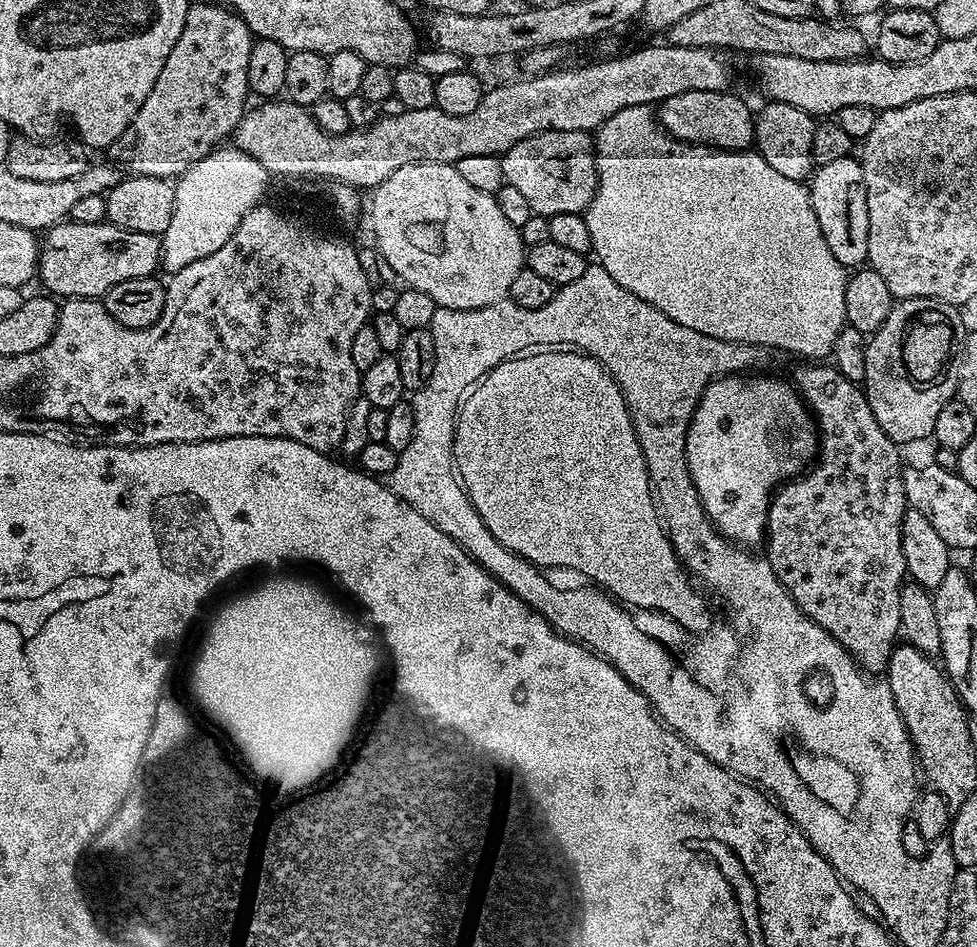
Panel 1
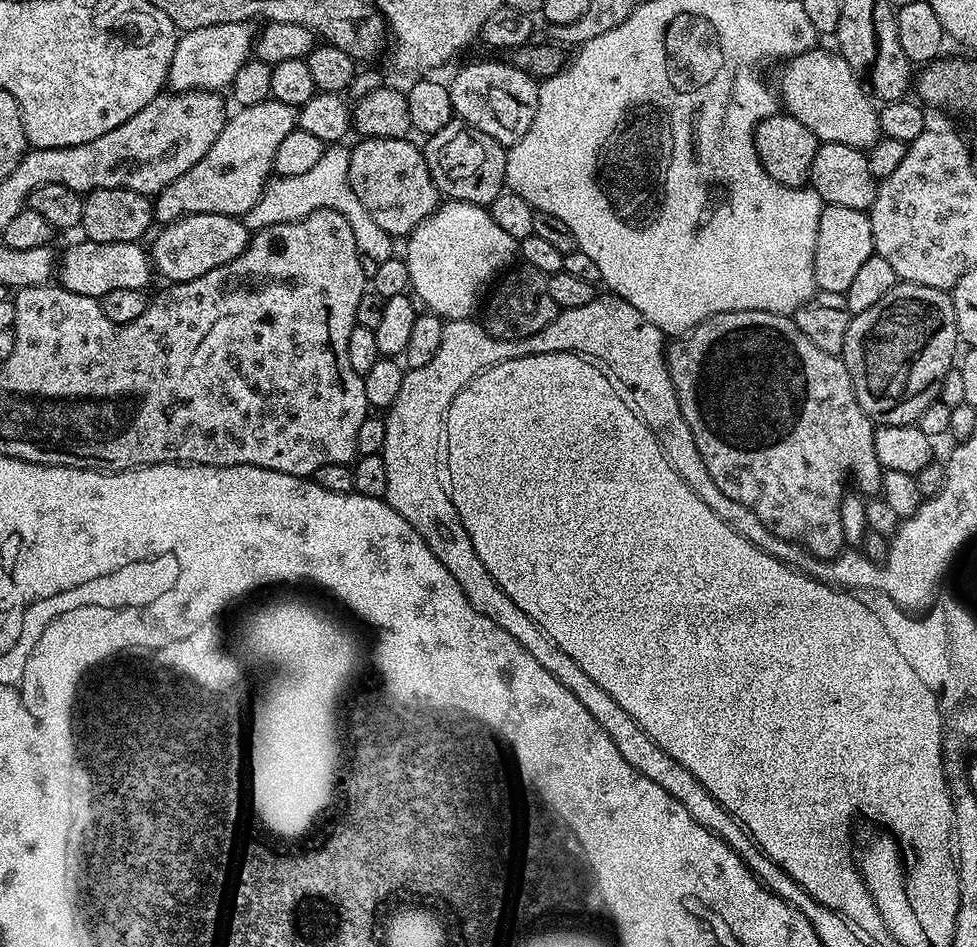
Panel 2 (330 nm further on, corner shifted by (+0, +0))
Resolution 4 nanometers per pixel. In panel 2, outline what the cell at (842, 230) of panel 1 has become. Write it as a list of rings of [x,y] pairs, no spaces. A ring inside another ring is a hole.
[[[827,205],[818,222],[818,238],[814,246],[814,278],[816,287],[822,292],[850,290],[850,281],[856,271],[874,254],[872,227],[867,211],[850,210],[850,206]]]

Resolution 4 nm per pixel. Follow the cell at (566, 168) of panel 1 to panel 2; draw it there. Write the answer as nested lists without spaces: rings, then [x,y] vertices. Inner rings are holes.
[[[484,60],[466,65],[450,80],[453,113],[464,123],[482,130],[498,142],[517,144],[533,124],[537,113],[539,83],[510,62]]]

